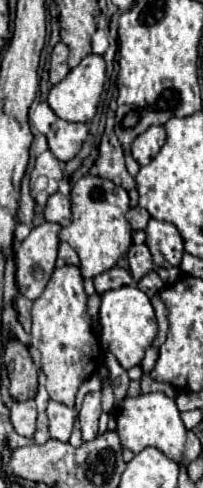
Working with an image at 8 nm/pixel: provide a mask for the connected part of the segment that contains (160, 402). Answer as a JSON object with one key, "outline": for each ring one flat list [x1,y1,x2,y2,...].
{"outline":[[163,392,141,394,137,398,123,398,121,404,117,406,117,434,121,438,121,444,131,448,135,454,153,446,161,450,169,460,181,462,185,452,187,428,179,418,179,410,175,402]]}

